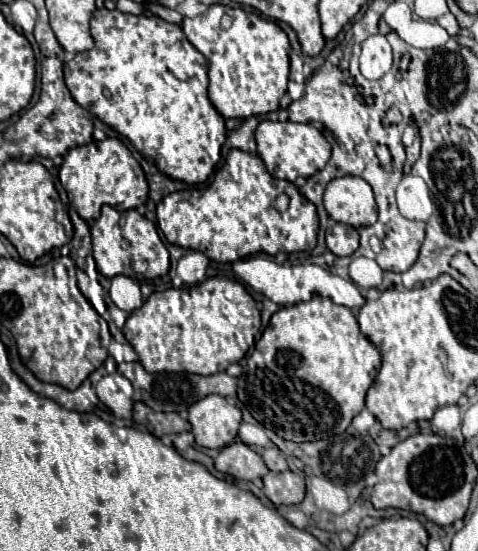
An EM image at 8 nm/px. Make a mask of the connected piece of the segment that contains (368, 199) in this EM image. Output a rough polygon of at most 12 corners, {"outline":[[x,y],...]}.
{"outline":[[362,177],[332,179],[326,213],[352,227],[376,223],[372,187]]}

